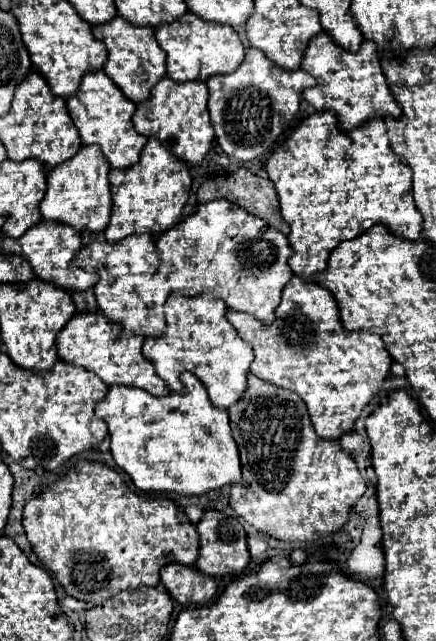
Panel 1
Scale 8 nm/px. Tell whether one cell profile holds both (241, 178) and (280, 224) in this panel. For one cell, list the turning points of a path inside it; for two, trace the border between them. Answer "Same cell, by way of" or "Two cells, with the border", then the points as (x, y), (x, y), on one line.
Same cell, by way of (261, 196)

